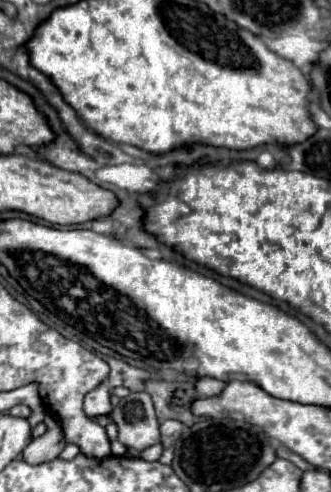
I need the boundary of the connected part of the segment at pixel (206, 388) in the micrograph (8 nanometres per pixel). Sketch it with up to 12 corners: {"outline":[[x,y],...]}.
{"outline":[[203,377],[197,381],[199,395],[211,397],[221,393],[223,381]]}

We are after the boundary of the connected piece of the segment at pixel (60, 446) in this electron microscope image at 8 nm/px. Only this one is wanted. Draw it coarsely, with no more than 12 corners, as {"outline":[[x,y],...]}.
{"outline":[[57,417],[23,451],[31,465],[53,461],[65,449]]}

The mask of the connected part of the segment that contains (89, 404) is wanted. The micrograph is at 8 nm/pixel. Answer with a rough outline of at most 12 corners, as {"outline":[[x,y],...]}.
{"outline":[[99,385],[85,397],[89,417],[109,415],[109,387]]}

